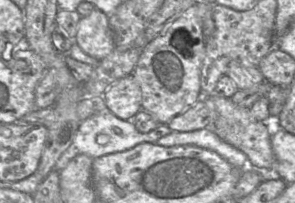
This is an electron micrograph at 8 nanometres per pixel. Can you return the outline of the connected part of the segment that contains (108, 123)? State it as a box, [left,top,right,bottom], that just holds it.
[54,110,173,171]

